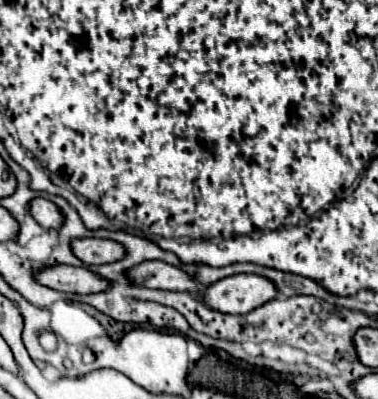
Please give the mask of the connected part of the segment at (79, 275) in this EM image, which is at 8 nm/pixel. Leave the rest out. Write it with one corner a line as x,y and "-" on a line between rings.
57,265
47,267
37,273
37,281
65,293
103,293
109,289
111,281
103,281
97,273
91,273
89,267
69,267
69,265

